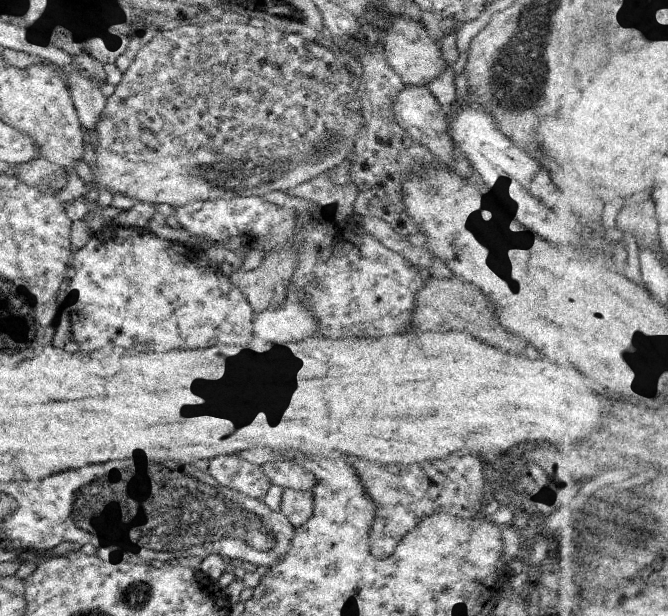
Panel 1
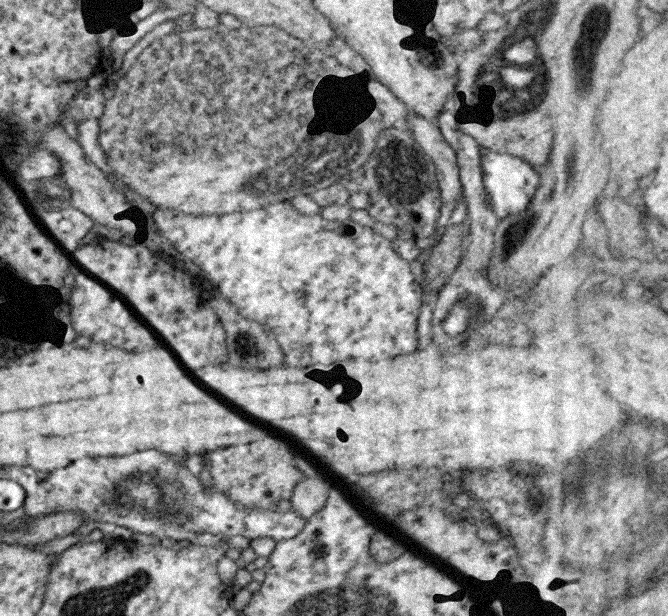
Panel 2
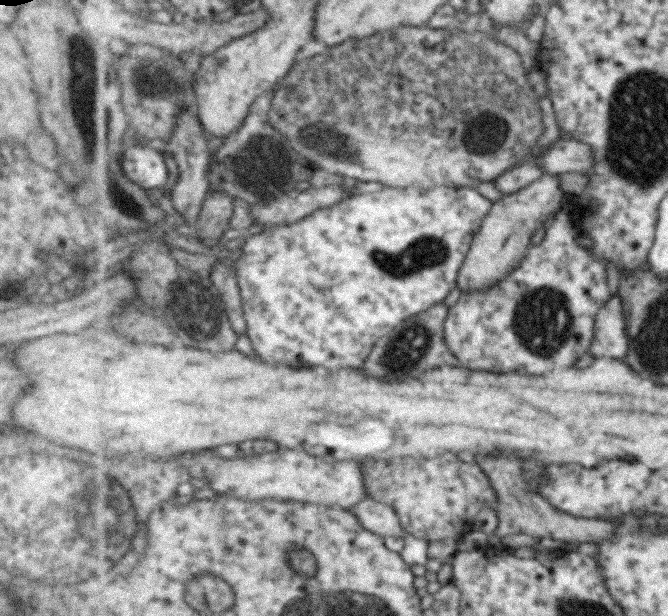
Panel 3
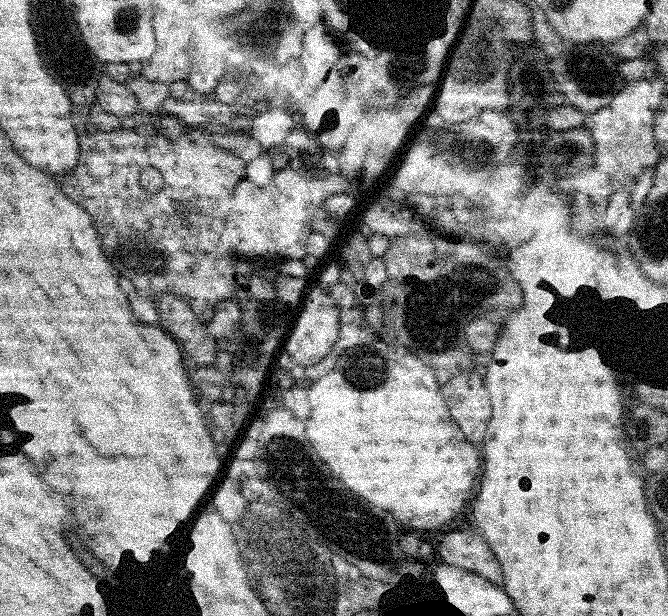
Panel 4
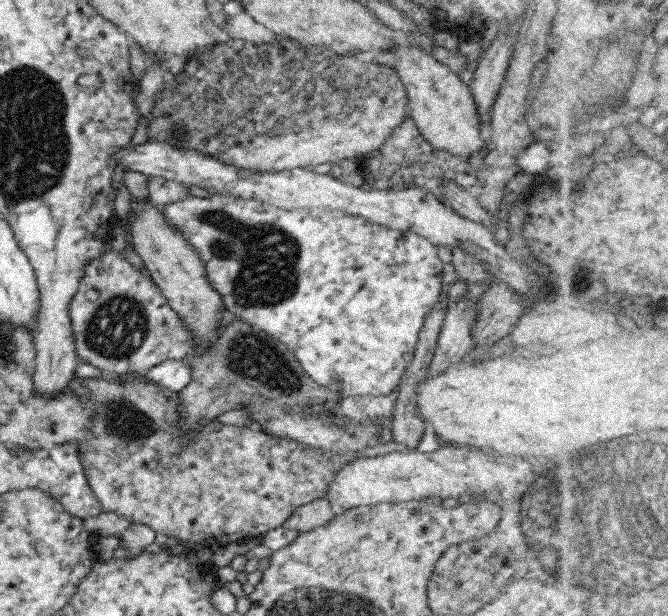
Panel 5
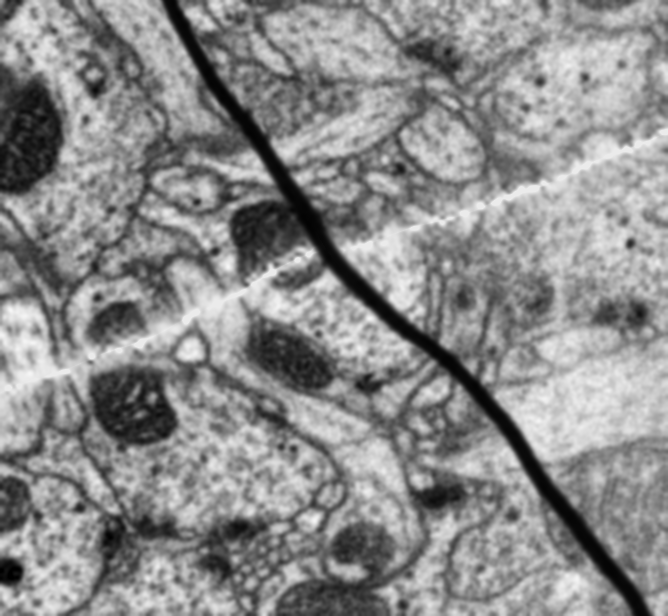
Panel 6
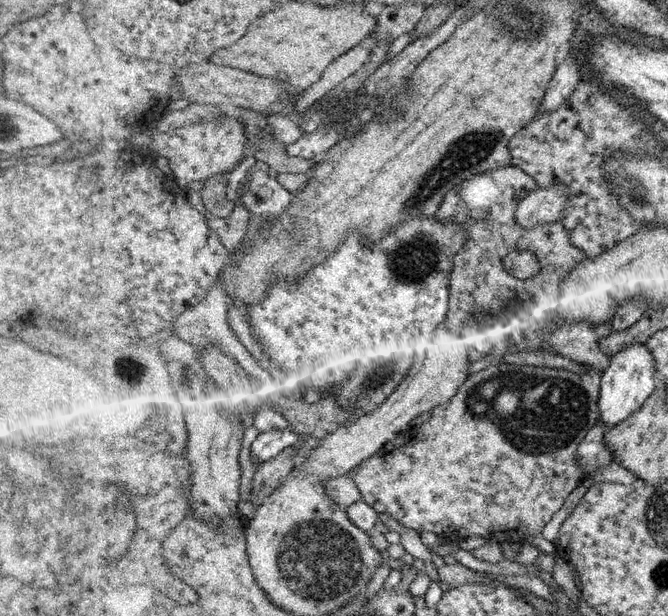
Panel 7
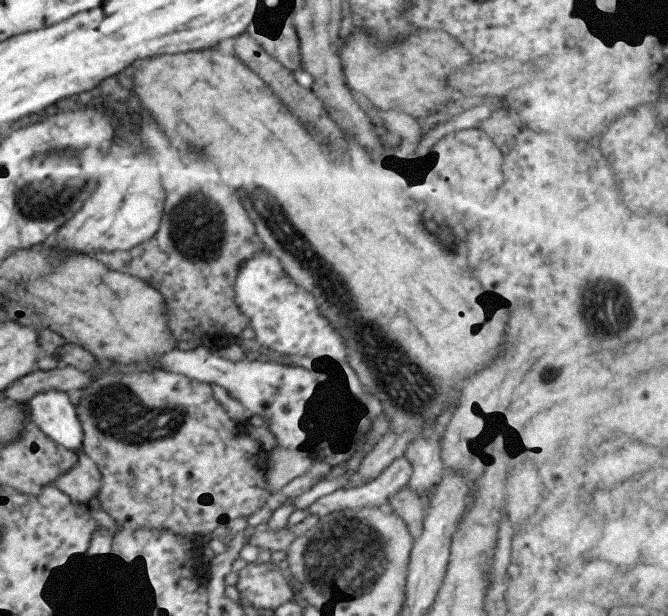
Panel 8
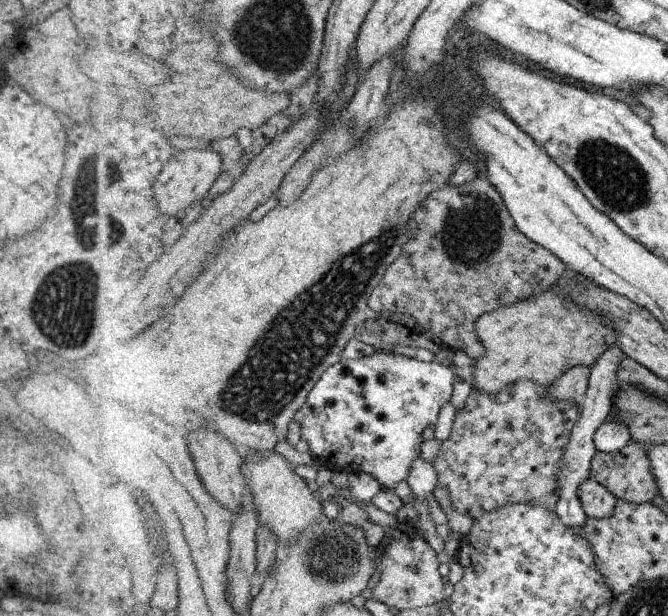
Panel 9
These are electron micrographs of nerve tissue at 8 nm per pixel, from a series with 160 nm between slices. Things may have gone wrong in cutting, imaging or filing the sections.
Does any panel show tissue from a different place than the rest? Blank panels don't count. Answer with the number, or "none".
4

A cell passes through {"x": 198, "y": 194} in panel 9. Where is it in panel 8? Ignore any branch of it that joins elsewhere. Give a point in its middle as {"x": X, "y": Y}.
{"x": 468, "y": 158}

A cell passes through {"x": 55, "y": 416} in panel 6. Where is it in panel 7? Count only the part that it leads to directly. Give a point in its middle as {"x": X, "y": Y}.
{"x": 592, "y": 455}

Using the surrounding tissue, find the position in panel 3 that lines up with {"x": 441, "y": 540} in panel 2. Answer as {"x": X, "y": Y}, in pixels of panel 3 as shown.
{"x": 210, "y": 523}

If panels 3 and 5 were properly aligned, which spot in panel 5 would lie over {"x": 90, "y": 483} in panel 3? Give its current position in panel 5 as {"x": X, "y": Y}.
{"x": 577, "y": 483}

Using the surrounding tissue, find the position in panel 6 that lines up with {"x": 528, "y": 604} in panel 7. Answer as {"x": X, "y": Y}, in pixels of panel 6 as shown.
{"x": 144, "y": 597}

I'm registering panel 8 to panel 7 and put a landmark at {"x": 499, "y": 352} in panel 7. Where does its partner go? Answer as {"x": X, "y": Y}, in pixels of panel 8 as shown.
{"x": 168, "y": 353}

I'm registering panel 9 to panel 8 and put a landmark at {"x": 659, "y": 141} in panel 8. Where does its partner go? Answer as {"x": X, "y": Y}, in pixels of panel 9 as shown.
{"x": 2, "y": 142}

